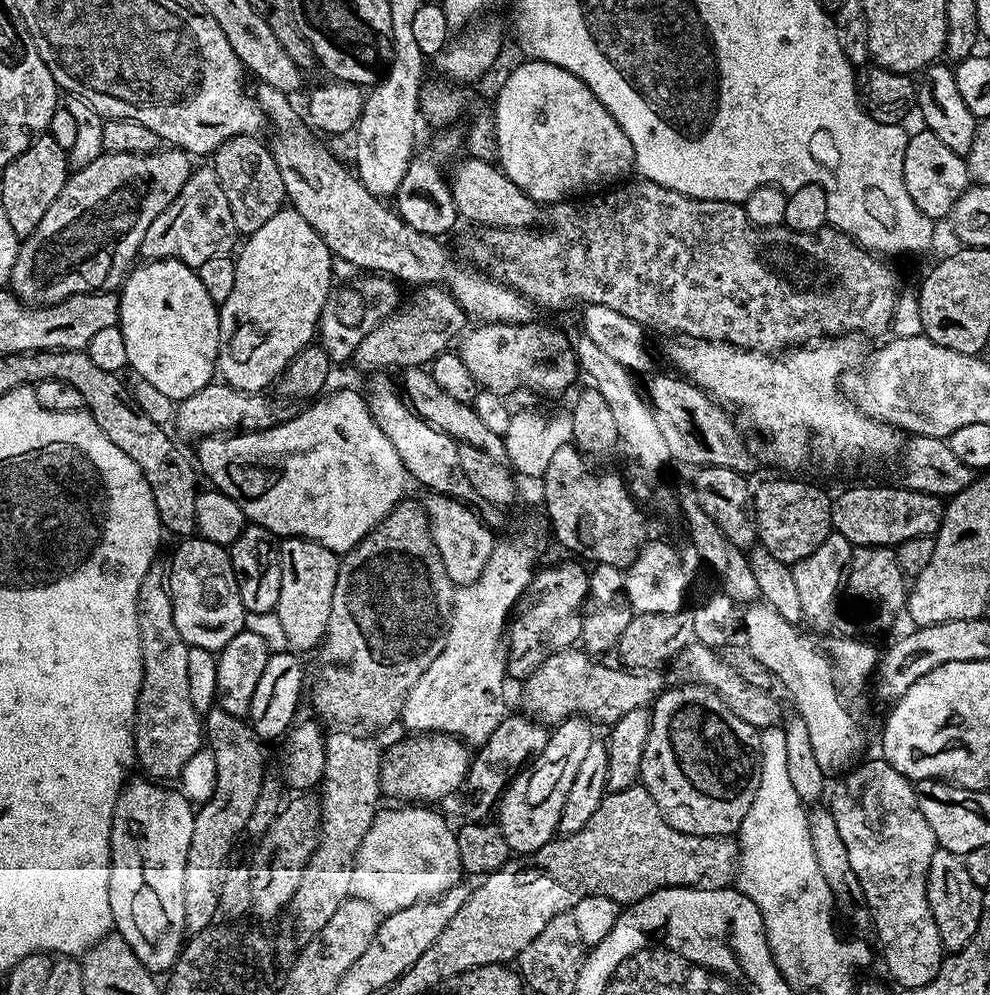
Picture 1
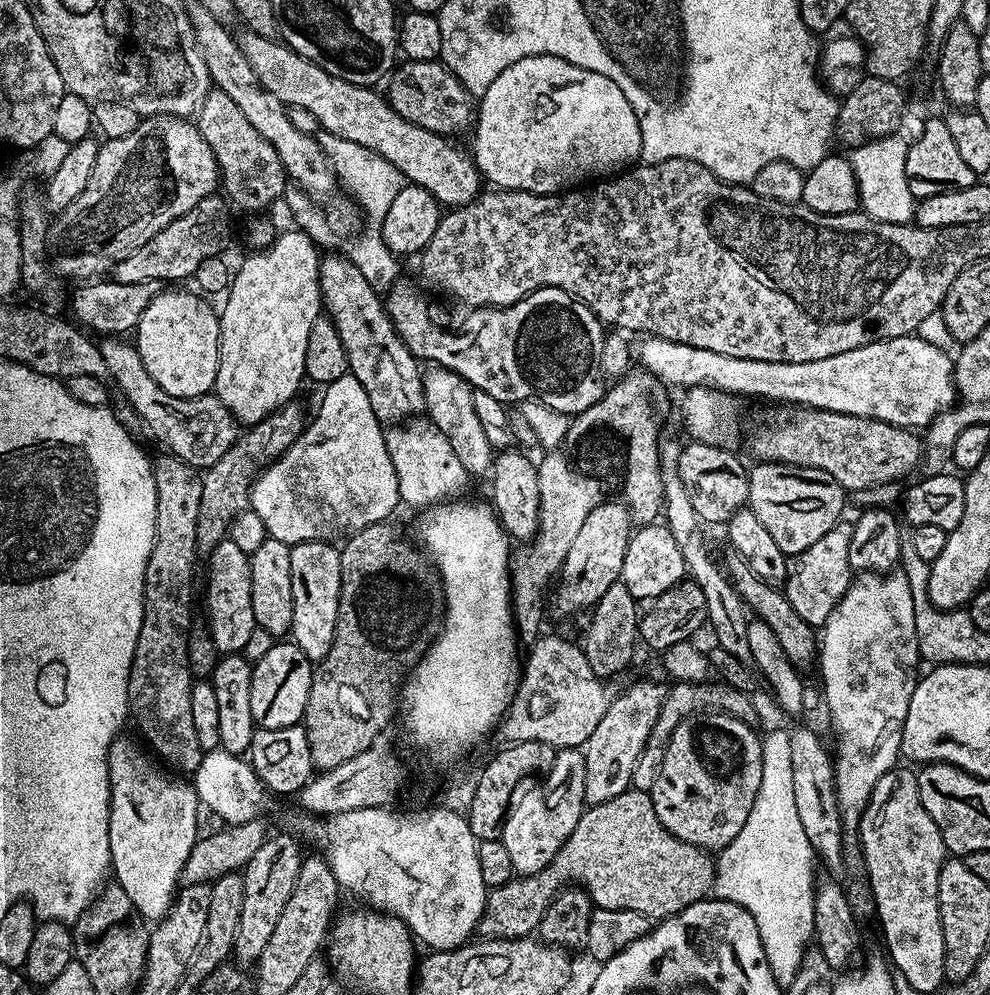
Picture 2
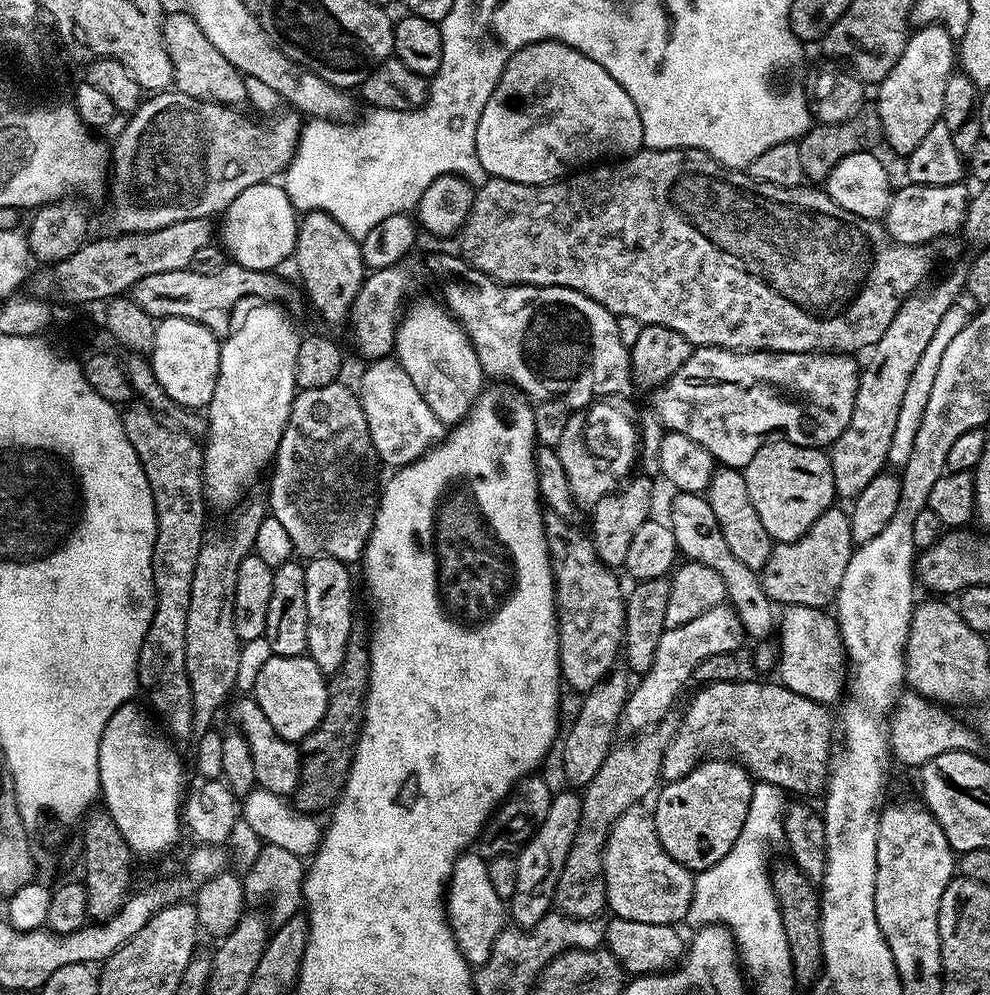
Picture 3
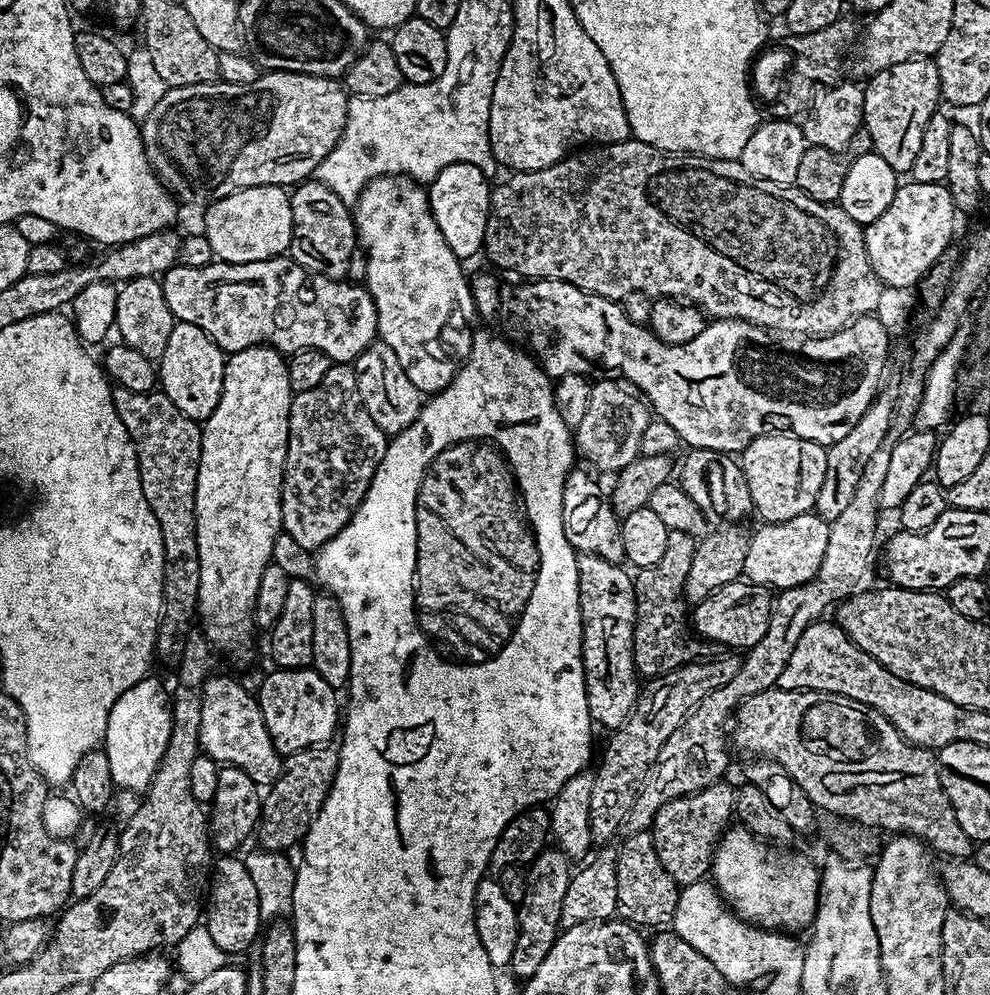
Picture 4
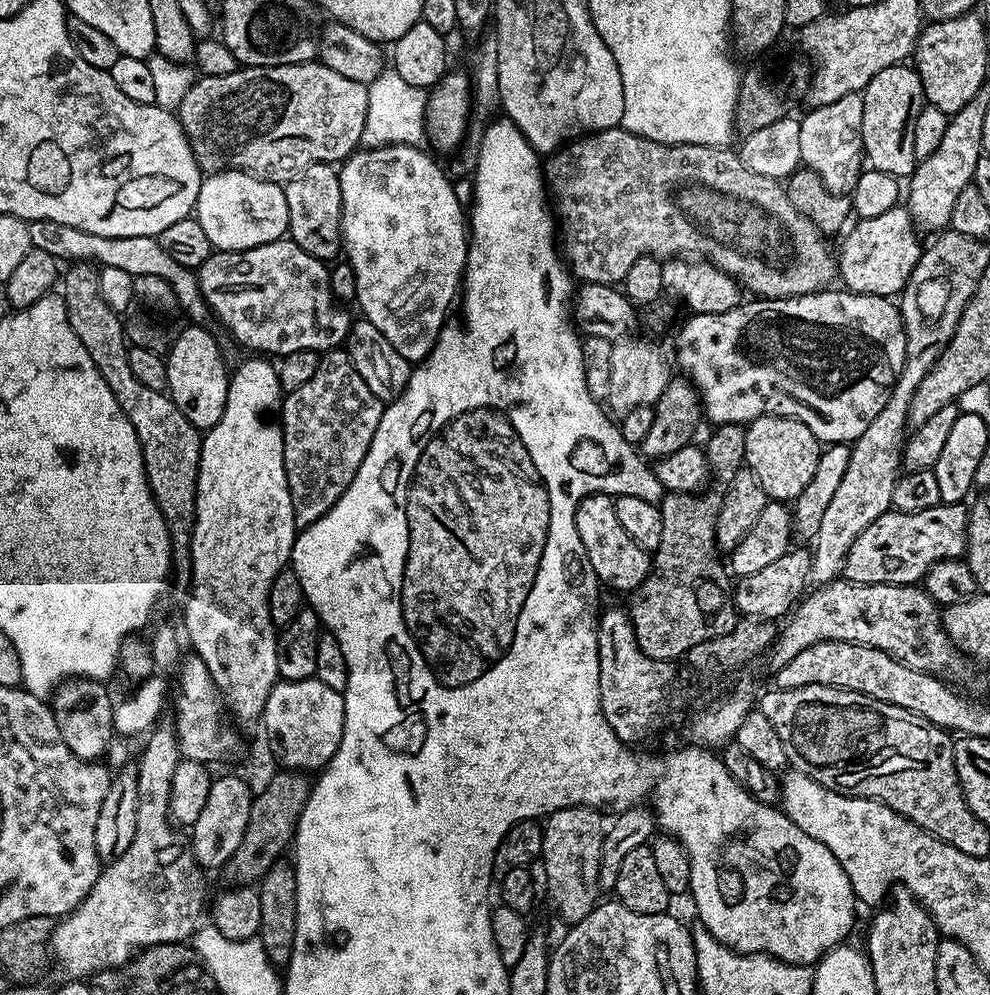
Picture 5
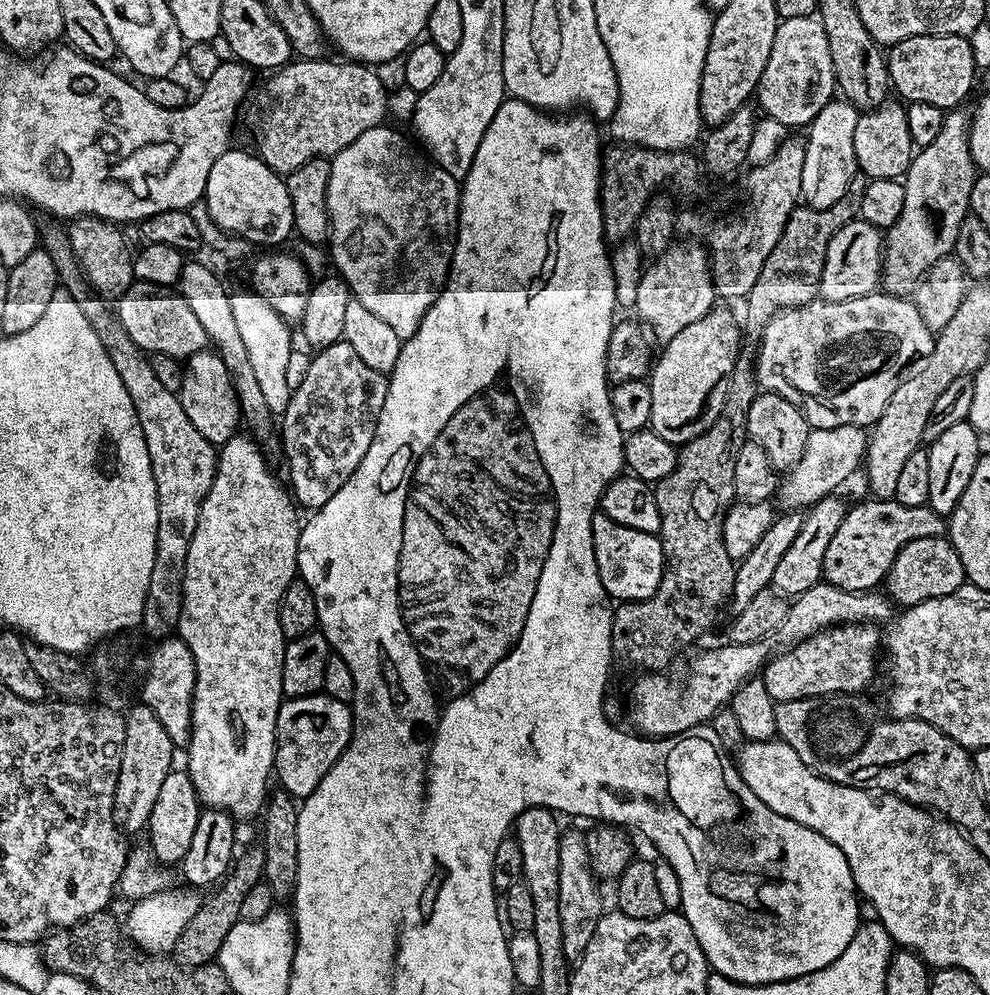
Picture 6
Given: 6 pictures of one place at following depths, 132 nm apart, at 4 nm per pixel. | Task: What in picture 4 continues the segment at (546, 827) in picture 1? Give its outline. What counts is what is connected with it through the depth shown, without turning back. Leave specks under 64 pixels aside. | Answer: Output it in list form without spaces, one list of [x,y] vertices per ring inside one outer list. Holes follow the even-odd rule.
[[[549,846],[534,858],[532,864],[526,868],[526,894],[522,894],[522,902],[516,909],[518,914],[518,942],[514,946],[514,958],[510,965],[510,972],[519,978],[527,978],[542,966],[546,954],[550,954],[550,946],[554,946],[556,937],[562,931],[560,919],[562,918],[562,898],[566,898],[566,886],[572,881],[573,869],[570,867],[570,861],[559,848]]]

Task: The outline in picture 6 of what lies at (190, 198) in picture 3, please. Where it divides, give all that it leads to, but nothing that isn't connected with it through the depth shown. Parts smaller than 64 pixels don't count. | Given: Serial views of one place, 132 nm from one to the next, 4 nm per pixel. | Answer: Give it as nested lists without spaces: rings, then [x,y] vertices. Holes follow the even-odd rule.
[[[299,58],[293,59],[291,62],[284,65],[282,68],[277,68],[271,73],[272,76],[264,84],[264,89],[256,96],[256,113],[252,116],[252,128],[256,131],[256,148],[260,159],[265,160],[275,172],[287,174],[298,170],[298,166],[302,166],[306,162],[317,158],[331,158],[336,153],[341,152],[346,146],[350,146],[350,142],[354,142],[354,138],[358,138],[358,134],[366,134],[366,130],[371,128],[381,127],[383,116],[388,112],[388,97],[389,89],[384,89],[384,84],[380,81],[380,76],[375,67],[362,64],[359,62],[340,62],[344,64],[335,64],[332,58],[322,60],[302,60]]]

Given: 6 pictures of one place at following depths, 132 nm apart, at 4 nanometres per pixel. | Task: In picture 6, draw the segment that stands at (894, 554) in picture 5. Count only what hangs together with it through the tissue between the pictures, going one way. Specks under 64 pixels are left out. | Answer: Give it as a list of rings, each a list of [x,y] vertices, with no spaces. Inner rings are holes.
[[[895,498],[867,499],[845,511],[838,530],[834,530],[834,538],[830,538],[830,546],[826,546],[823,579],[847,592],[867,592],[883,585],[898,550],[906,542],[944,536],[946,532],[945,517],[927,504],[902,506]]]

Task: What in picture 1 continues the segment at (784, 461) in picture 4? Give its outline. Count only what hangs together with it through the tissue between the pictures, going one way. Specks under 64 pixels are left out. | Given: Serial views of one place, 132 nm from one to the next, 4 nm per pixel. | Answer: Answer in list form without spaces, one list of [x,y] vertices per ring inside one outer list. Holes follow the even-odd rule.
[[[768,480],[761,488],[754,492],[754,507],[756,509],[756,527],[758,540],[763,548],[770,550],[778,562],[793,565],[806,554],[814,554],[818,546],[822,546],[824,539],[832,531],[832,500],[816,484],[807,484],[804,480]]]

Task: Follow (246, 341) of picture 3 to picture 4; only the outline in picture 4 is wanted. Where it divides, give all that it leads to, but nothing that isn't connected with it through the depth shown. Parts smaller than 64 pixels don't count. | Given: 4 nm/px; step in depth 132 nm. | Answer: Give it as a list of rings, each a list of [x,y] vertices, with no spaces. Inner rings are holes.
[[[264,344],[238,350],[224,362],[222,398],[210,418],[203,421],[200,465],[196,483],[196,537],[198,538],[198,620],[213,649],[244,652],[252,644],[252,611],[258,598],[262,570],[272,563],[274,538],[282,534],[282,482],[288,449],[288,419],[294,393],[287,377],[288,361]]]

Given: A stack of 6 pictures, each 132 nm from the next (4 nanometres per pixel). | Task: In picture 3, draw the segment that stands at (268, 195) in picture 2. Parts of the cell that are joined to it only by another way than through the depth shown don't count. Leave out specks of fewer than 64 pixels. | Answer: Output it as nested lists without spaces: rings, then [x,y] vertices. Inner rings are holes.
[[[187,10],[169,11],[165,15],[164,45],[166,54],[170,54],[175,91],[190,98],[225,106],[247,105],[245,76],[237,68],[230,66],[226,58],[222,58],[222,53],[208,41],[206,34],[202,34],[198,22]]]

